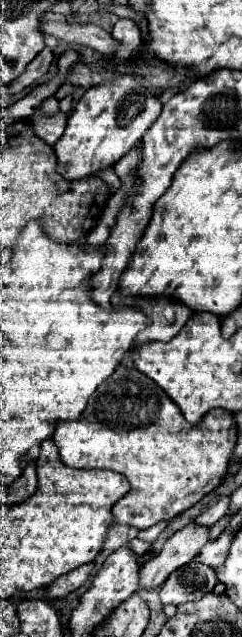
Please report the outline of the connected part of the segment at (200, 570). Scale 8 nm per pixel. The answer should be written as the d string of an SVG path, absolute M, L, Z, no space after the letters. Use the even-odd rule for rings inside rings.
M199 562L185 564L175 570L161 586L161 604L185 604L189 600L201 600L217 584L217 576L211 568Z

